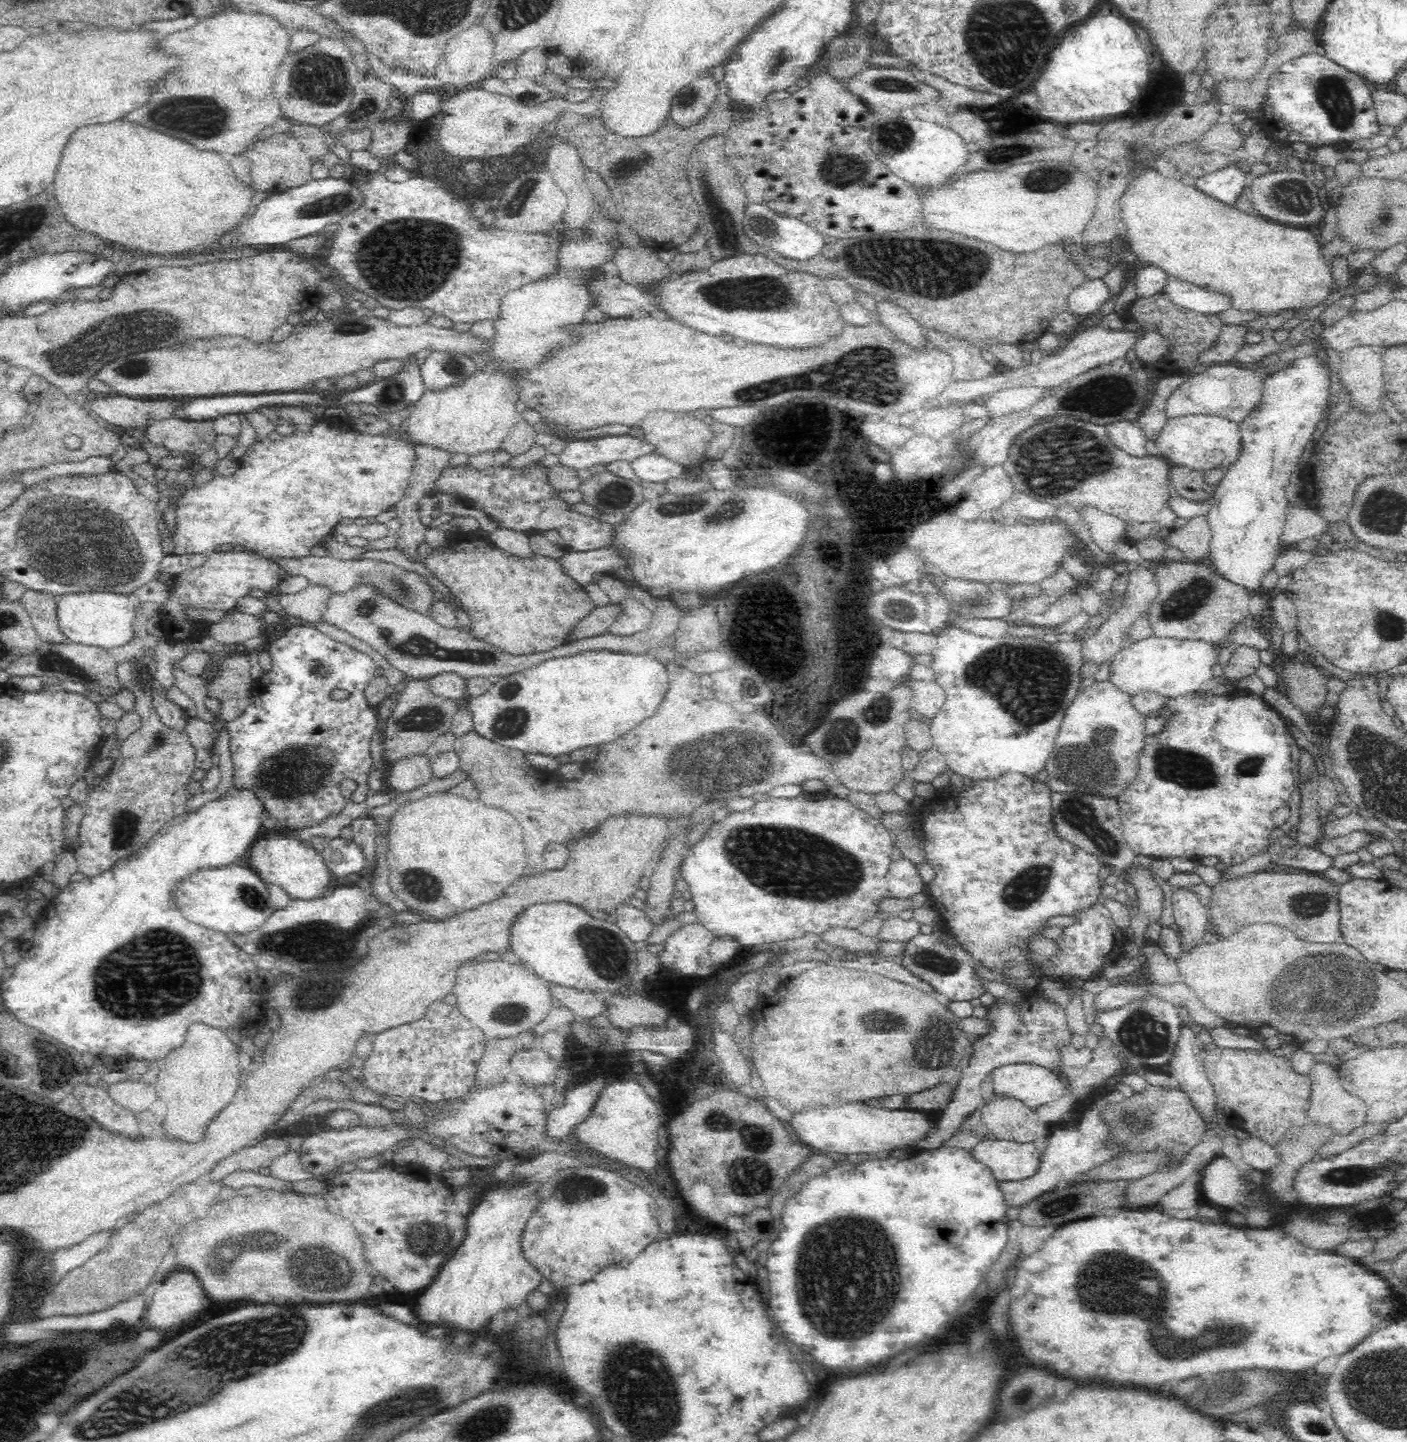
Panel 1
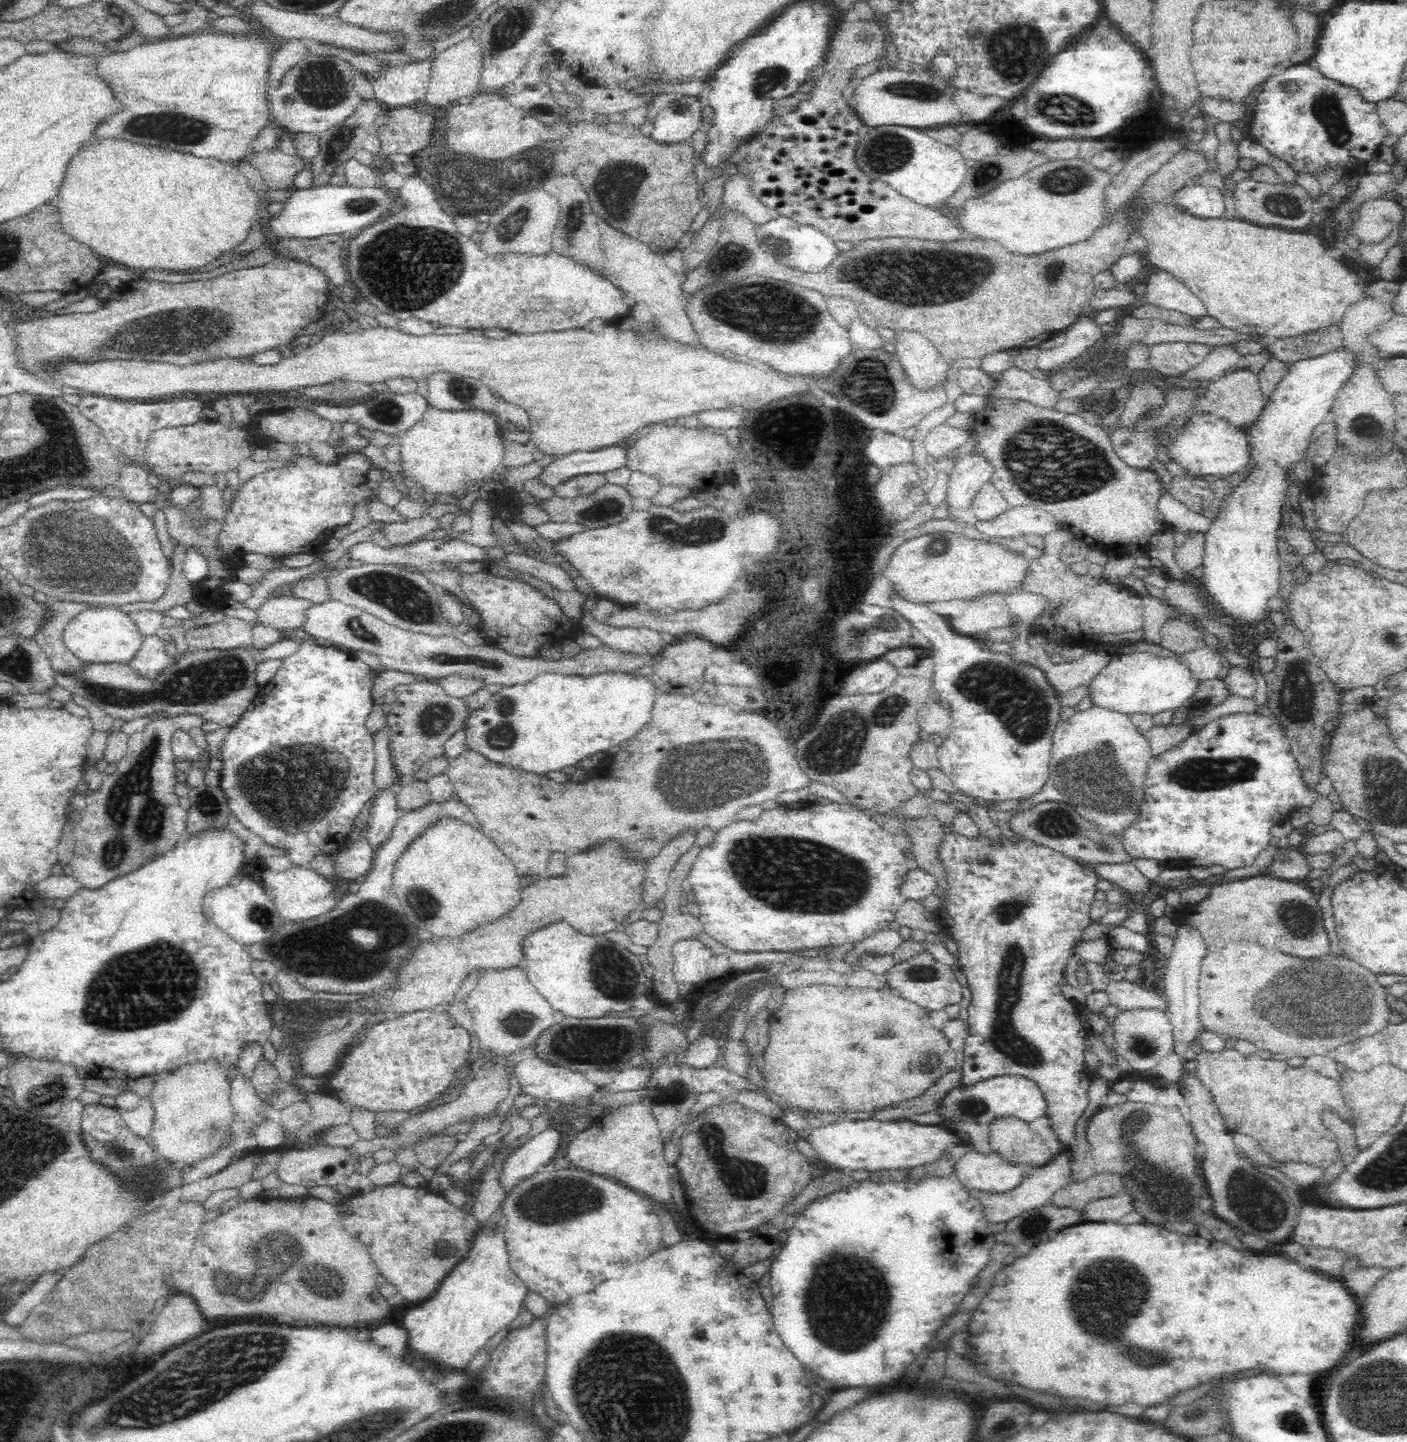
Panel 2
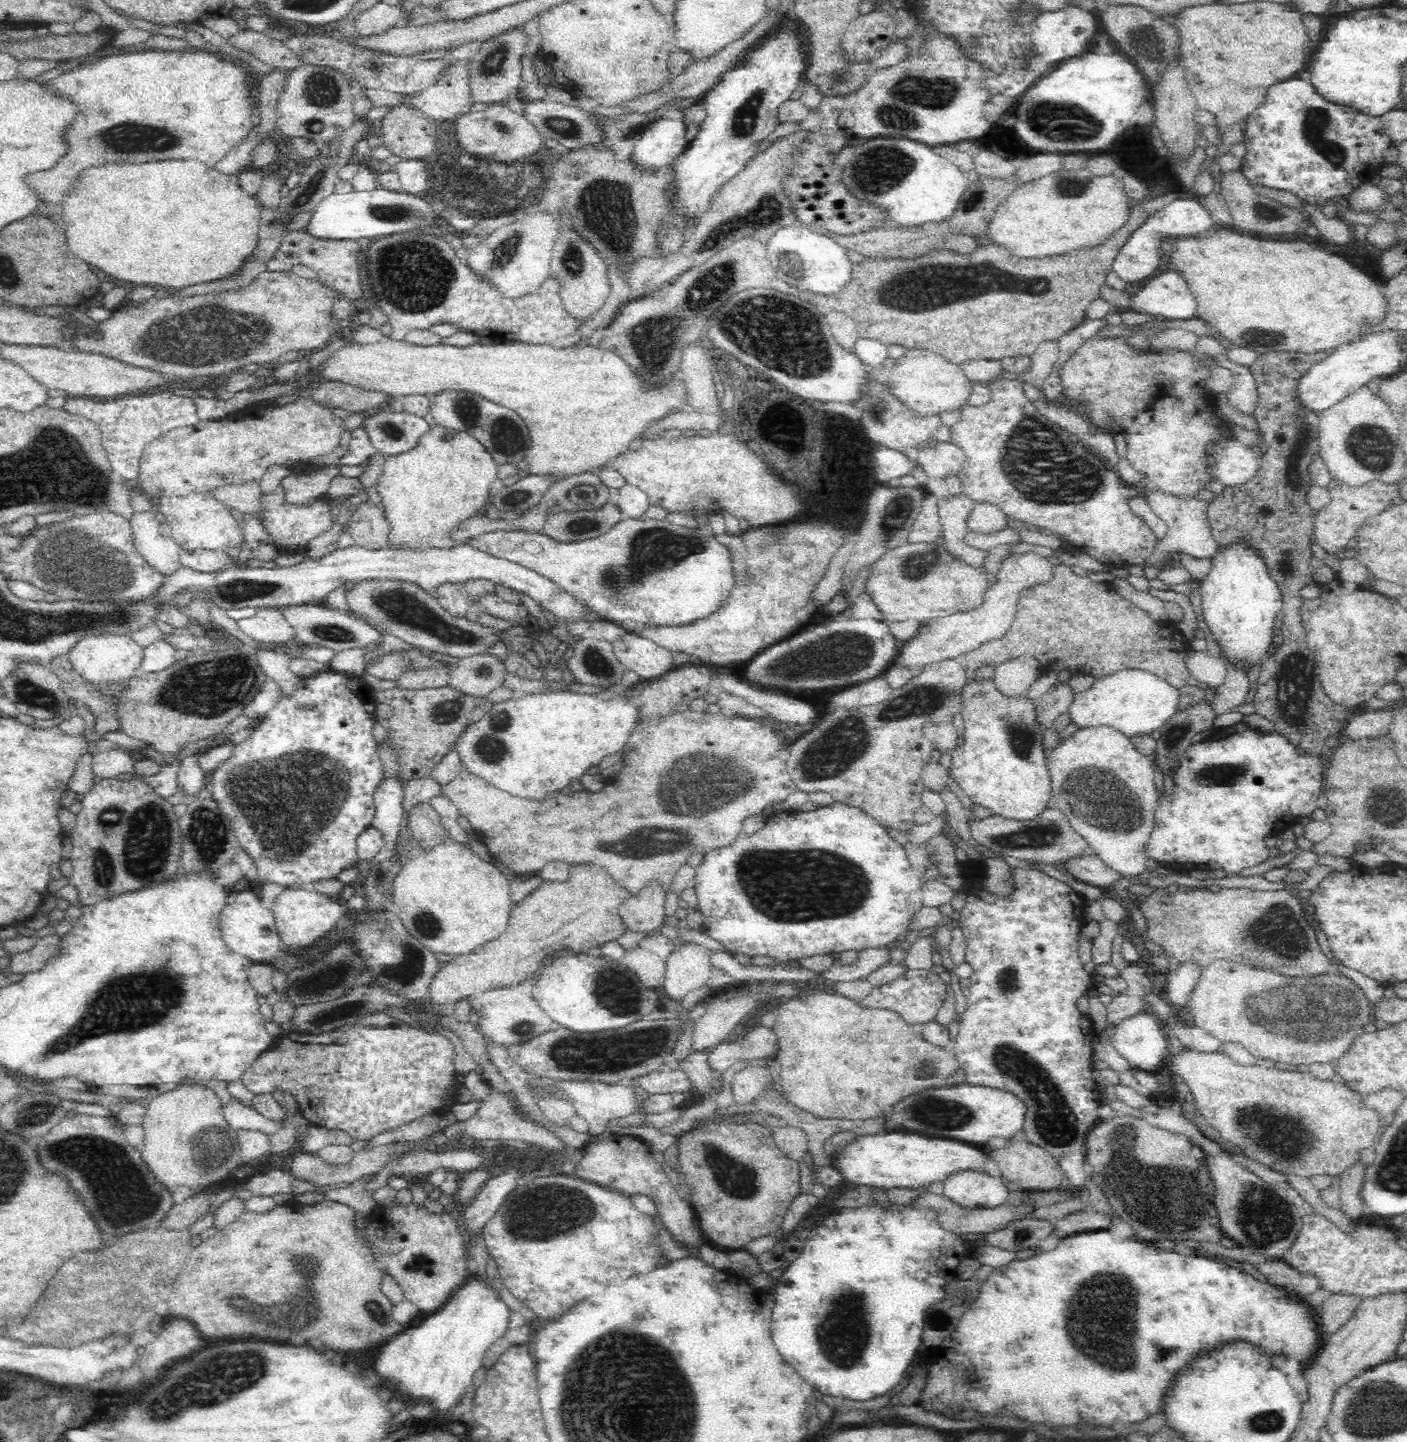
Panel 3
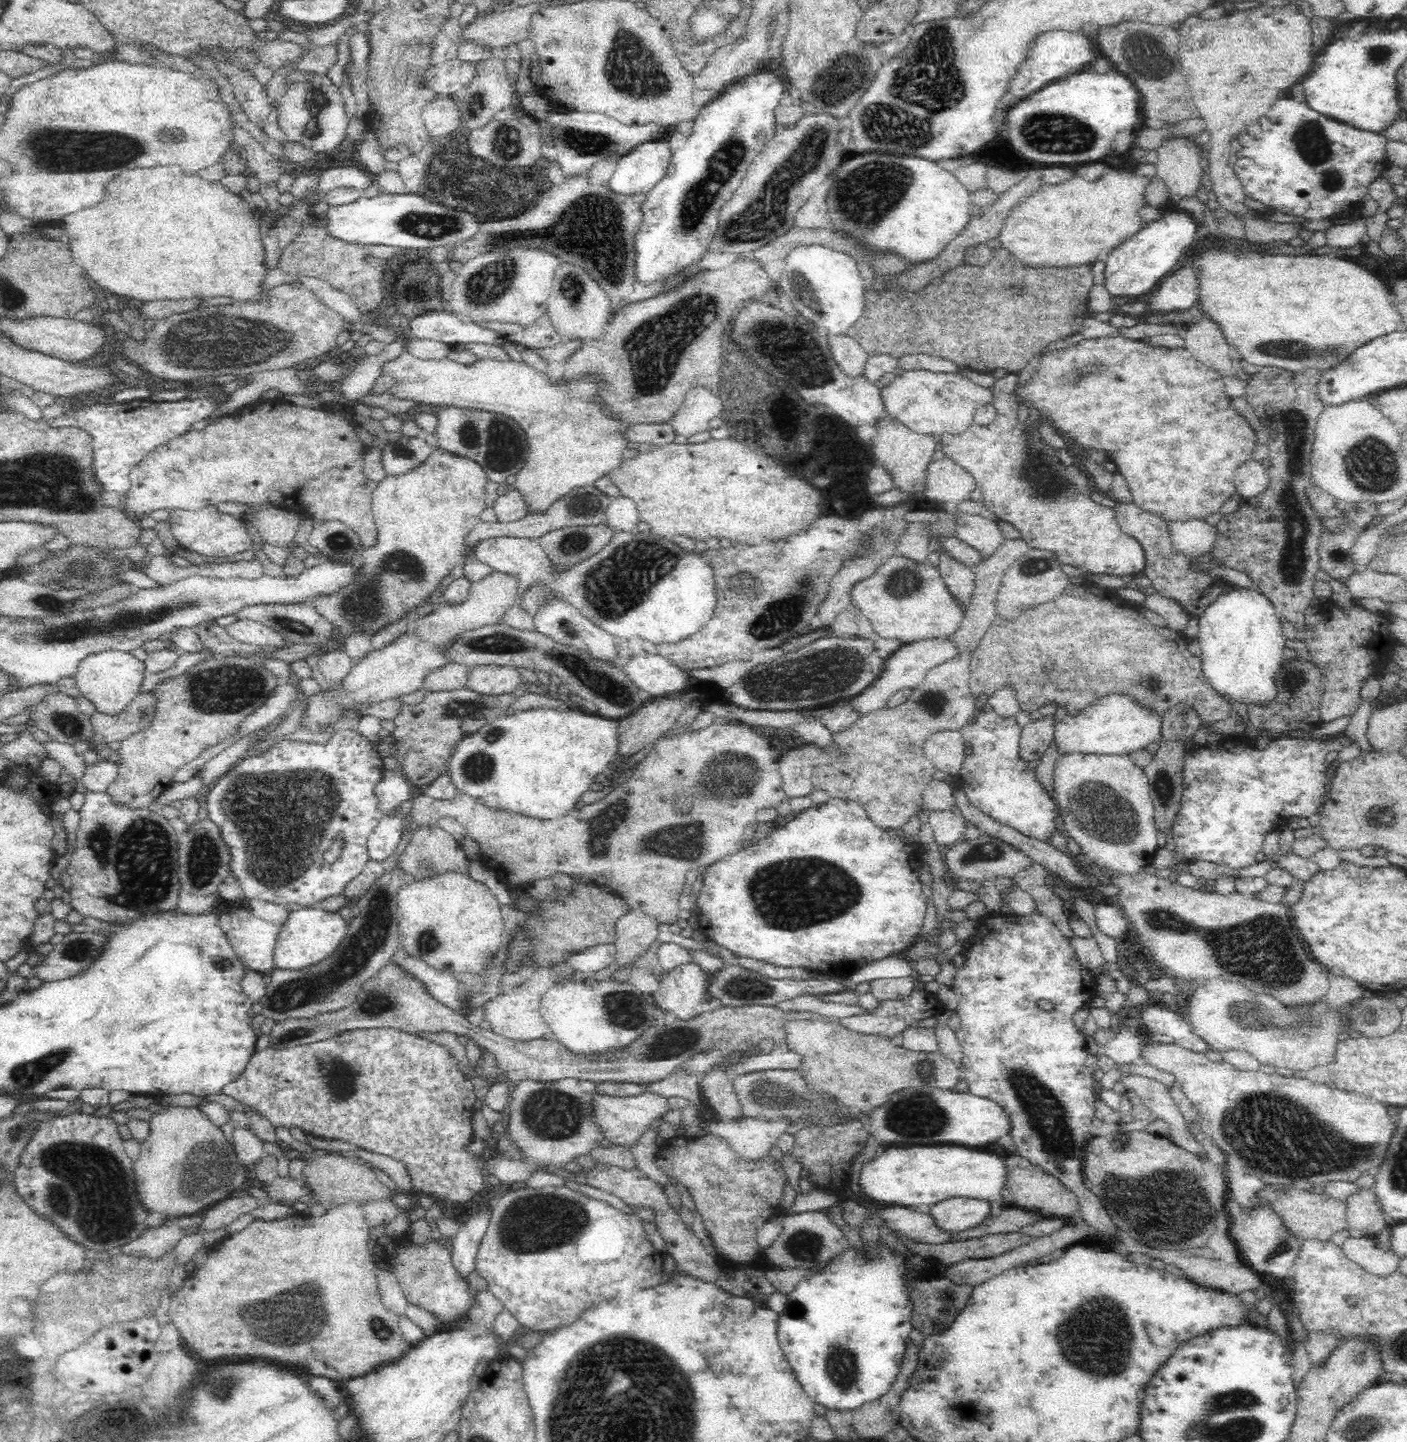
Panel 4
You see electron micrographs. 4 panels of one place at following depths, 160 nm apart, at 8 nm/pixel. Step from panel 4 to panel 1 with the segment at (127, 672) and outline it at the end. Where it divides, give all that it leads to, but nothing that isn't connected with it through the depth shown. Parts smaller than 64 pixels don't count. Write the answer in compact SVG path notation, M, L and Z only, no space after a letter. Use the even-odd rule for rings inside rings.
M80 591L57 595L55 601L60 630L72 642L104 647L109 651L124 646L135 636L132 623L138 613L135 611L136 601L131 594Z

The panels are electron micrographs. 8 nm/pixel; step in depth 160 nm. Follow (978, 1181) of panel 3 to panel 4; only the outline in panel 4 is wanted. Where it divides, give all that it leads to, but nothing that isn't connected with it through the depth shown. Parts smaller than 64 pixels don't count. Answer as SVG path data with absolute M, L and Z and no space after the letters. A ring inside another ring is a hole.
M953 1196L942 1199L940 1202L933 1204L928 1211L936 1217L936 1223L944 1229L950 1229L953 1232L960 1232L967 1228L972 1228L980 1224L990 1214L990 1199L972 1198L967 1196Z

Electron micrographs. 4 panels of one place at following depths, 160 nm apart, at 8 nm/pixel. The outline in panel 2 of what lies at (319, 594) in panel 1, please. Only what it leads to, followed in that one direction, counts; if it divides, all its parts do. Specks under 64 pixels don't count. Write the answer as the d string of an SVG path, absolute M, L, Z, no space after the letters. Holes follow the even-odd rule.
M270 596L256 610L255 624L270 625L283 632L303 628L306 610L314 606L314 601L293 596Z

